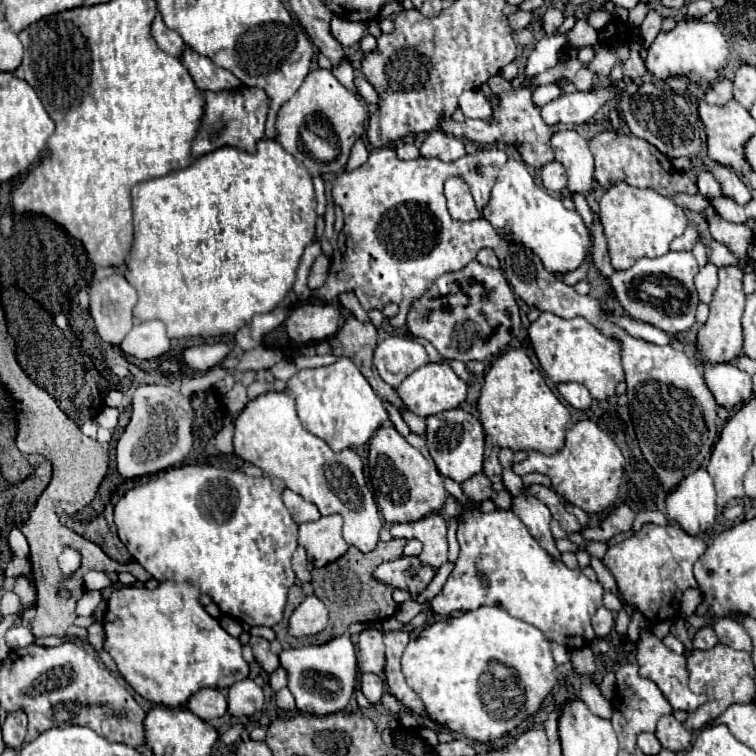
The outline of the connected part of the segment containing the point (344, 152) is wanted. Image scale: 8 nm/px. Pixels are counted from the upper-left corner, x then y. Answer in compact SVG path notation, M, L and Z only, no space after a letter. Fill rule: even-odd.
M315 69L309 71L307 79L303 85L297 89L297 93L279 109L275 129L277 129L277 141L283 145L287 153L291 153L299 163L305 165L305 169L315 177L315 175L325 175L325 173L337 173L345 167L349 159L349 151L353 143L363 135L365 131L365 121L367 121L367 107L359 95L353 95L347 91L331 71L327 69ZM301 129L311 129L319 137L327 139L333 147L337 147L339 155L333 163L319 163L311 159L303 149L301 149Z

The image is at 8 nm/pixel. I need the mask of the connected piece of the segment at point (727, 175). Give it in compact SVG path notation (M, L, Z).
M715 165L711 169L711 175L721 183L721 189L727 197L731 197L739 205L747 205L751 201L751 191L745 187L745 183L739 179L739 175L725 165Z

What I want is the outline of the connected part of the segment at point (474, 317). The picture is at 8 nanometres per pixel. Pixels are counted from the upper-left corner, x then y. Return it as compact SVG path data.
M471 261L463 271L441 275L407 313L407 331L427 339L441 357L463 363L485 361L497 355L521 329L519 307L503 273Z

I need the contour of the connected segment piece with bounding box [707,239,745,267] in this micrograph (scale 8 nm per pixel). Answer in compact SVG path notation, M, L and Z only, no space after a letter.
M711 239L709 243L707 243L707 247L709 247L709 259L717 265L717 267L723 267L723 265L745 265L745 261L739 261L739 259L735 259L733 255L731 255L731 251L723 245L723 243L719 243L719 241L715 241L715 239Z

